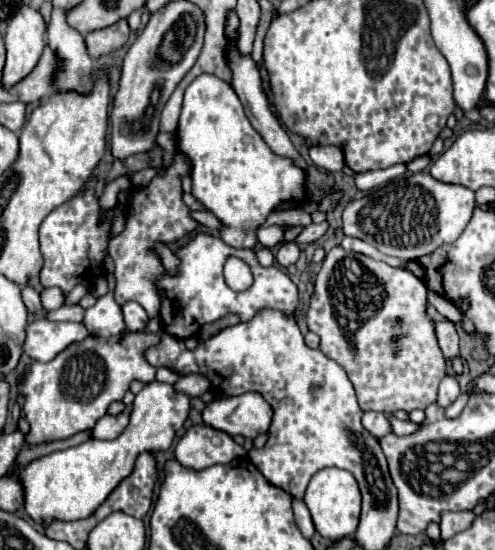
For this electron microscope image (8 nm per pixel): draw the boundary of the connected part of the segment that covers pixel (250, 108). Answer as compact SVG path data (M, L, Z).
M230 48L230 50L228 50L228 60L230 60L232 74L234 74L232 88L234 88L234 92L238 94L240 102L242 102L242 106L244 106L244 112L246 112L250 124L254 126L254 130L264 138L264 142L270 146L270 150L272 150L274 154L278 154L278 156L282 156L282 158L290 158L290 160L294 162L294 166L298 166L298 168L306 168L304 158L302 158L300 152L294 148L292 140L290 140L288 134L286 134L286 130L278 124L278 120L274 118L274 114L272 114L270 108L268 108L268 100L266 100L266 96L264 96L264 92L262 92L262 88L260 88L260 72L258 72L258 68L254 66L252 58L250 58L250 56L240 56L240 52L238 52L236 48Z

